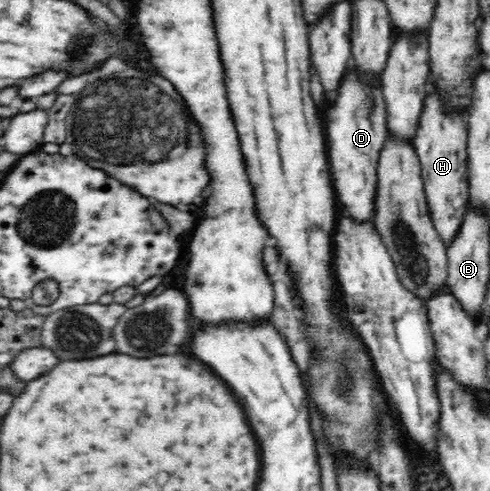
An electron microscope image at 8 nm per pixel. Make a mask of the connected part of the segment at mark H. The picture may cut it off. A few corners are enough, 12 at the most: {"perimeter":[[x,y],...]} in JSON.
{"perimeter":[[423,97],[412,140],[434,227],[450,245],[468,211],[464,115]]}

